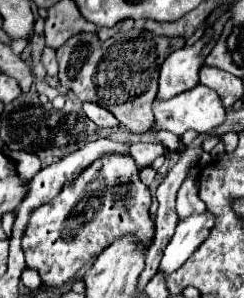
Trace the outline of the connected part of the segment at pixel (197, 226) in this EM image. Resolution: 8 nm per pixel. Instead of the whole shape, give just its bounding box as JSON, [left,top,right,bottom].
[158,212,214,278]

